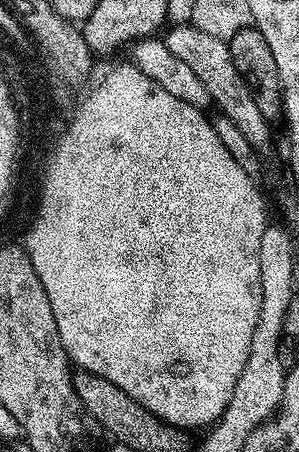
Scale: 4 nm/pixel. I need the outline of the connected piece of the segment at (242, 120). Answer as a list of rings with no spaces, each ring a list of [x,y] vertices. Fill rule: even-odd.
[[[192,23],[168,27],[166,32],[165,39],[170,53],[174,57],[181,58],[197,74],[205,90],[208,91],[210,103],[215,108],[219,107],[218,111],[236,124],[237,130],[241,130],[241,134],[249,138],[249,142],[256,150],[269,147],[272,127],[257,110],[257,105],[253,102],[253,94],[230,54],[228,41],[221,37],[214,37],[212,34],[205,34],[205,31],[195,28]]]

